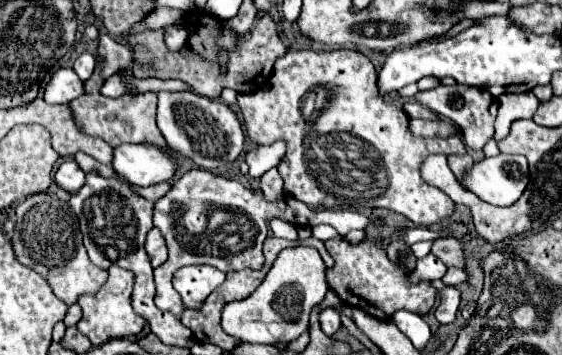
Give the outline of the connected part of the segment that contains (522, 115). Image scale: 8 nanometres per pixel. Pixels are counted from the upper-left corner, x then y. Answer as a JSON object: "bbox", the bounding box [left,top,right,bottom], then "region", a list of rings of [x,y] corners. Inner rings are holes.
{"bbox":[493,91,539,143],"region":[[[531,91],[503,93],[497,101],[499,101],[499,113],[495,119],[495,135],[493,135],[497,143],[509,135],[511,121],[531,119],[539,107],[539,101]]]}

